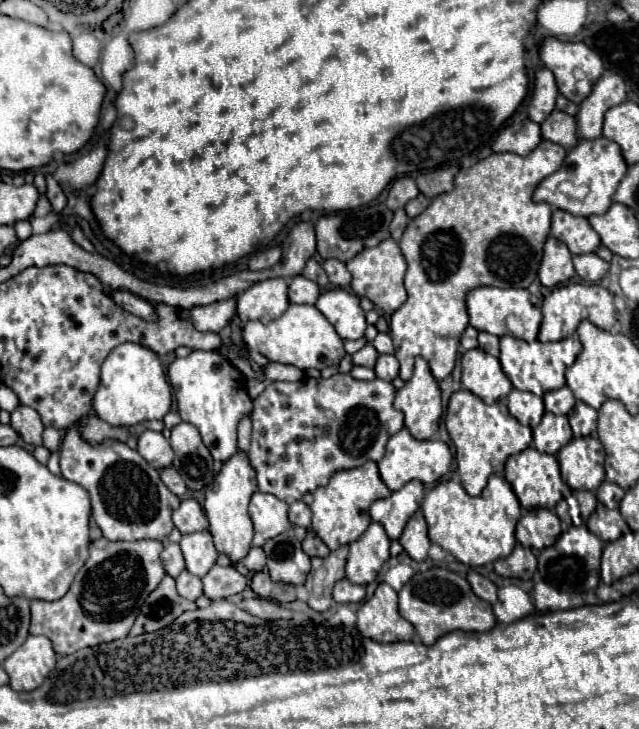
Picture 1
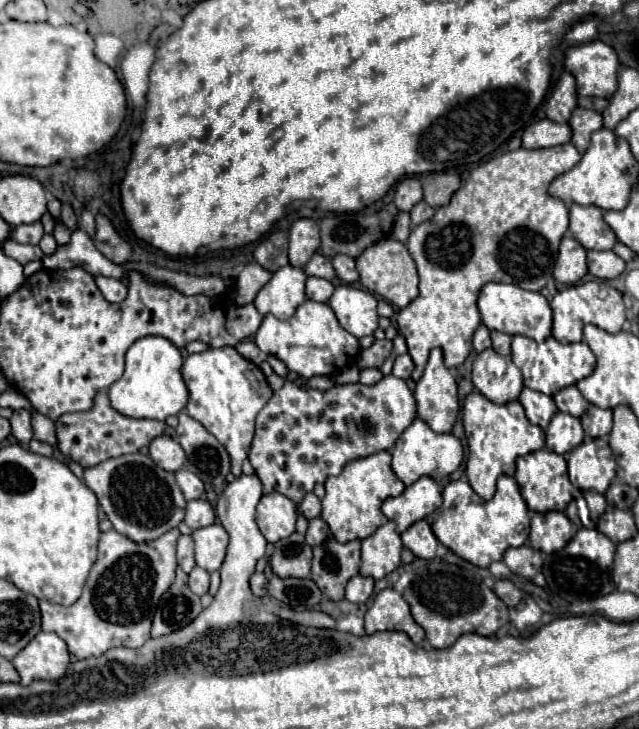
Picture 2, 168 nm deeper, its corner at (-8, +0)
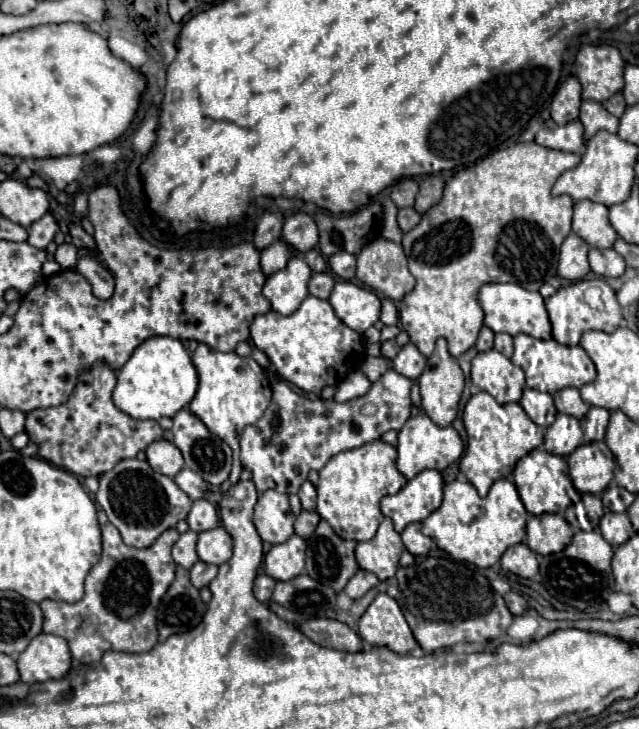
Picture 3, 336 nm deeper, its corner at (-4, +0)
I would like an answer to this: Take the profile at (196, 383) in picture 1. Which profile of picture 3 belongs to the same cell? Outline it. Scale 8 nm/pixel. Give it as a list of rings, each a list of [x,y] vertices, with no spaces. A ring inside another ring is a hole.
[[[198,344],[192,354],[192,364],[198,372],[198,392],[194,400],[188,404],[188,410],[196,414],[212,434],[222,438],[234,452],[234,464],[230,472],[230,482],[236,484],[240,480],[242,464],[240,464],[240,434],[246,426],[252,426],[268,408],[272,398],[272,388],[268,374],[262,366],[258,366],[250,356],[238,356],[236,352],[218,352],[208,348],[206,344]]]

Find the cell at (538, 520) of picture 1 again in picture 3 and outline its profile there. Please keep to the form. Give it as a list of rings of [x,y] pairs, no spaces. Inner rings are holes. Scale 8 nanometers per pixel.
[[[540,514],[528,520],[526,542],[528,548],[536,554],[556,554],[568,546],[574,532],[570,524],[558,514]]]

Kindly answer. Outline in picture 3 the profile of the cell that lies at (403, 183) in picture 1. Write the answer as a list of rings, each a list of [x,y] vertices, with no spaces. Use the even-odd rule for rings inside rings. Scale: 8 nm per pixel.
[[[404,178],[404,180],[394,184],[390,196],[392,196],[392,202],[398,208],[404,208],[404,206],[414,206],[416,194],[418,194],[418,184],[414,180],[410,180],[410,178]]]

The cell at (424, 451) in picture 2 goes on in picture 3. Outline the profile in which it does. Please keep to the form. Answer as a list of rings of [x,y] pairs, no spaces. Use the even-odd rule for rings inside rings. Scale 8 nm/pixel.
[[[418,414],[418,416],[406,420],[406,424],[400,428],[400,442],[396,448],[398,448],[396,468],[408,480],[412,480],[422,470],[440,470],[442,472],[446,466],[456,462],[464,450],[462,440],[452,426],[440,428],[426,414]]]

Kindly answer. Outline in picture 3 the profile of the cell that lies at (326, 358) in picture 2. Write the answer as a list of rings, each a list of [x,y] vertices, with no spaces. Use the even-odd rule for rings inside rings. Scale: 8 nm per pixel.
[[[308,296],[290,316],[272,310],[256,316],[250,326],[250,336],[254,346],[270,358],[278,376],[304,392],[320,392],[324,386],[342,382],[366,356],[362,336],[336,318],[328,300],[314,296]]]

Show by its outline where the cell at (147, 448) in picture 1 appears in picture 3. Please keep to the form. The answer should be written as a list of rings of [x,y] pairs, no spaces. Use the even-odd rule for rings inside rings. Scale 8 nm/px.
[[[156,440],[146,448],[146,460],[152,466],[152,470],[156,470],[158,474],[164,476],[174,476],[182,470],[184,460],[180,450],[176,450],[176,446],[168,440]]]

